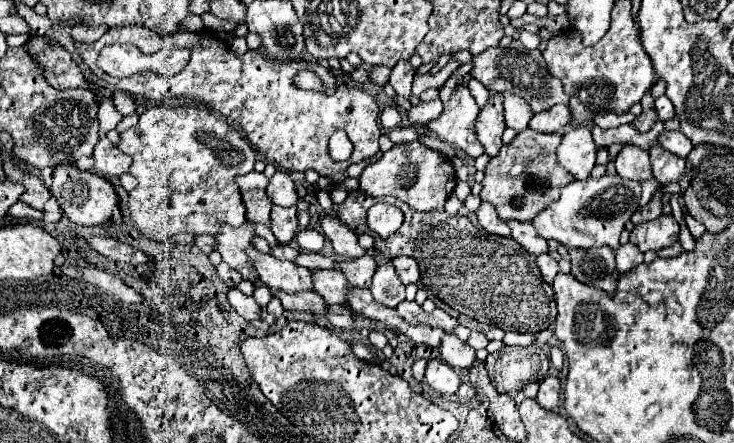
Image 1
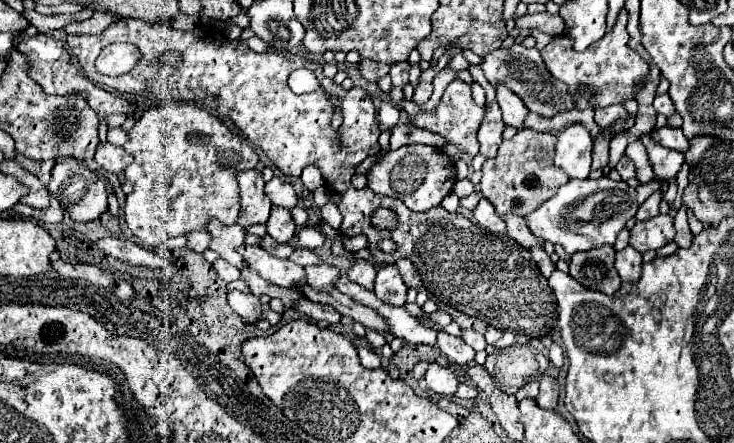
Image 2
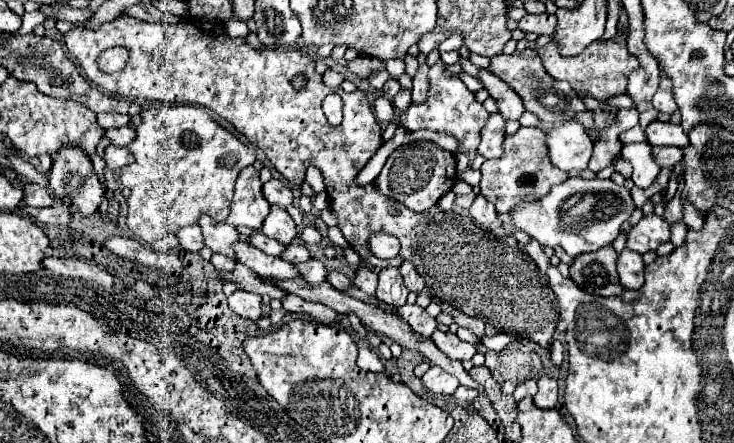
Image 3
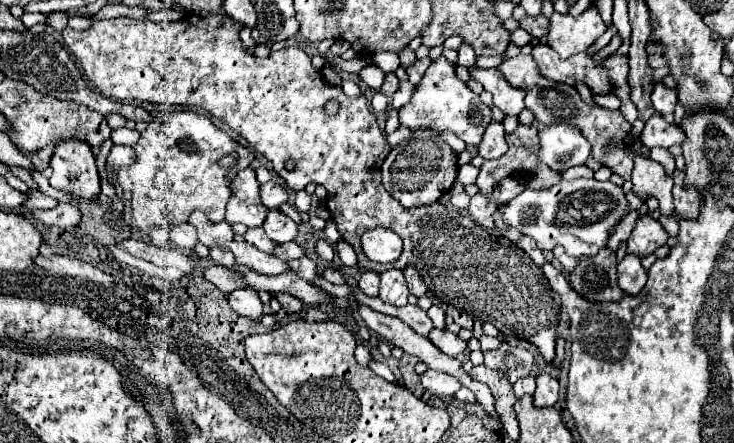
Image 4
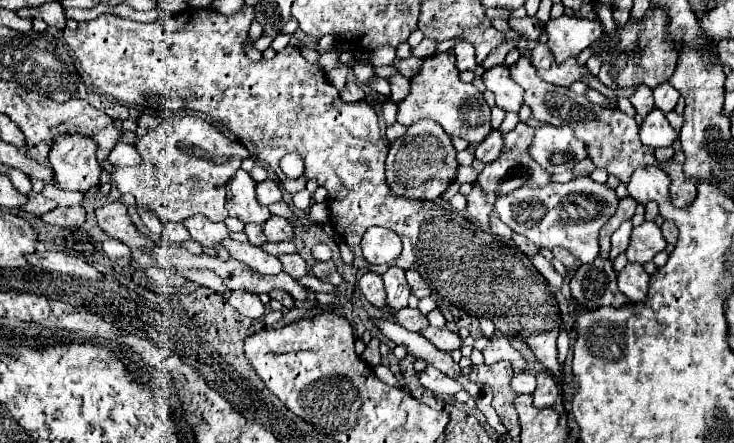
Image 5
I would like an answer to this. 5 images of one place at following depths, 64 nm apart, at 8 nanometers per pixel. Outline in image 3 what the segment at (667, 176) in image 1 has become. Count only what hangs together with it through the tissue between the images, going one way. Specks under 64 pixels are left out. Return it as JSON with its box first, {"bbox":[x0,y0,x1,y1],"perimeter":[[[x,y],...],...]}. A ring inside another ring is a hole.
{"bbox":[620,124,682,168],"perimeter":[[[636,124],[634,128],[622,132],[622,134],[620,134],[620,140],[622,140],[624,144],[630,144],[630,142],[644,142],[644,131]],[[656,146],[652,148],[654,160],[664,168],[664,166],[676,166],[678,162],[682,162],[682,150],[680,148],[664,148],[664,146]]]}

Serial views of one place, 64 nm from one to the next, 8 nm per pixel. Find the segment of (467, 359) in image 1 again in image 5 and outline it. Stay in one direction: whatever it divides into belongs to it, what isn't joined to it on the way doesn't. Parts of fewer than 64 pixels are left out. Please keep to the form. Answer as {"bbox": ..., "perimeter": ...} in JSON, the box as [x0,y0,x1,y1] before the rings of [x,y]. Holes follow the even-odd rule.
{"bbox":[420,326,460,352],"perimeter":[[[446,326],[444,328],[424,328],[420,334],[424,334],[424,338],[428,338],[438,350],[444,350],[444,352],[450,352],[454,348],[460,348],[460,336],[452,330],[448,330]]]}

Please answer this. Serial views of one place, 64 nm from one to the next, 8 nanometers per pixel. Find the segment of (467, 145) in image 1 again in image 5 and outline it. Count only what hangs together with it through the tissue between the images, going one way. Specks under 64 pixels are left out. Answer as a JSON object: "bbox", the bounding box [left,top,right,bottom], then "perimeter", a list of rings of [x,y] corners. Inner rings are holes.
{"bbox":[396,52,490,144],"perimeter":[[[440,52],[436,56],[426,58],[420,72],[410,80],[408,96],[396,106],[396,120],[404,126],[410,126],[420,118],[432,118],[450,136],[464,138],[470,144],[480,144],[490,132],[490,106],[484,102],[484,96],[474,84],[466,84],[460,80],[460,72],[450,52]]]}

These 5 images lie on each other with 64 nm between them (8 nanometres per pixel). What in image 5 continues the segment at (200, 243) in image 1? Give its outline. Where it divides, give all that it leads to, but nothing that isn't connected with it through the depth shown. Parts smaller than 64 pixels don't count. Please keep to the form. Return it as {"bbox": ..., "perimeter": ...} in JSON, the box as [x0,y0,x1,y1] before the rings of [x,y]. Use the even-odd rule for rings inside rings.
{"bbox":[164,222,190,244],"perimeter":[[[172,222],[164,224],[164,236],[174,244],[182,244],[184,240],[190,238],[190,234],[186,232],[186,228],[182,224],[172,224]]]}

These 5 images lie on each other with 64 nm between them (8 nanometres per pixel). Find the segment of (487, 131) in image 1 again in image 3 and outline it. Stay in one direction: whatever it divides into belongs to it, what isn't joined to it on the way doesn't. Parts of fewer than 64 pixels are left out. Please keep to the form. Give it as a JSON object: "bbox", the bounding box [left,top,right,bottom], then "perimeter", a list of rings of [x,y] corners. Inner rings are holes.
{"bbox":[478,114,506,158],"perimeter":[[[492,114],[486,122],[486,126],[482,128],[482,142],[478,146],[478,154],[482,154],[484,158],[500,158],[502,144],[504,144],[504,126],[506,120],[502,118],[502,114]]]}

